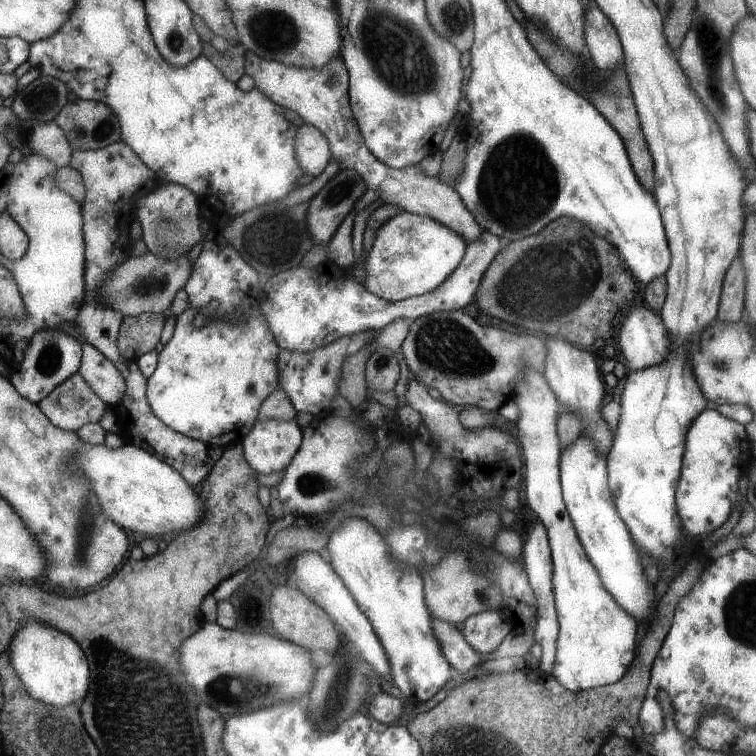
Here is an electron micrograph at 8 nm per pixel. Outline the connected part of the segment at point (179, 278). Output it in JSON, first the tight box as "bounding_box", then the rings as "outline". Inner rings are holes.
{"bounding_box":[100,251,193,316],"outline":[[[148,251],[144,256],[125,260],[113,268],[113,272],[100,288],[102,301],[110,308],[117,309],[125,316],[138,316],[142,313],[165,313],[176,292],[184,289],[184,284],[190,278],[193,258],[179,257],[179,260],[167,261],[163,257]]]}

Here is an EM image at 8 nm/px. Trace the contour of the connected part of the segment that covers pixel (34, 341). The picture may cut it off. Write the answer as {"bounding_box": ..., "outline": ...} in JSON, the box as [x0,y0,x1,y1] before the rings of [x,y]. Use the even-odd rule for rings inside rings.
{"bounding_box":[8,328,83,404],"outline":[[[57,328],[36,331],[26,348],[25,359],[17,365],[12,365],[8,374],[9,381],[26,400],[39,404],[42,399],[64,383],[69,376],[76,374],[81,368],[83,344],[76,338],[70,337]]]}

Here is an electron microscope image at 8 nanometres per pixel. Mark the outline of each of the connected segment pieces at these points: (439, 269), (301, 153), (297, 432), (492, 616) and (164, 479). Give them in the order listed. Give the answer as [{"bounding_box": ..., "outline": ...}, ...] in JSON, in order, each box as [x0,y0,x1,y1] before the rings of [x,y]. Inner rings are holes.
[{"bounding_box":[362,210,469,303],"outline":[[[401,210],[400,214],[392,216],[376,232],[373,246],[368,252],[368,260],[364,264],[366,278],[362,278],[362,285],[374,296],[392,303],[423,295],[433,291],[434,288],[440,283],[444,283],[453,274],[460,266],[461,260],[465,258],[468,246],[469,243],[466,242],[465,237],[460,236],[460,234],[454,232],[454,229],[448,228],[445,224],[440,224],[437,220],[432,220],[427,216]]]},{"bounding_box":[297,124,333,181],"outline":[[[304,124],[297,135],[297,158],[306,168],[309,181],[317,178],[333,158],[329,138],[316,126]]]},{"bounding_box":[242,420,304,474],"outline":[[[264,420],[242,439],[245,459],[257,472],[271,474],[288,467],[304,442],[304,431],[293,420]]]},{"bounding_box":[460,610,512,654],"outline":[[[487,610],[469,616],[460,626],[466,642],[481,654],[493,652],[512,630],[499,612]]]},{"bounding_box":[72,444,207,534],"outline":[[[105,444],[85,448],[78,456],[78,462],[72,463],[86,472],[90,480],[90,492],[96,494],[106,516],[128,528],[131,532],[142,534],[166,534],[166,532],[184,532],[196,528],[205,519],[207,509],[205,500],[194,494],[192,484],[177,469],[137,445],[123,444],[114,449]]]}]

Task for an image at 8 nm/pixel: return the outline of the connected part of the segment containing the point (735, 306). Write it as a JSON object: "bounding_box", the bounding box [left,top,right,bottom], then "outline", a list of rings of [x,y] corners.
{"bounding_box":[718,258,746,322],"outline":[[[742,258],[734,259],[730,272],[726,271],[725,287],[722,288],[721,311],[718,320],[738,322],[742,319],[746,300],[746,272]]]}

